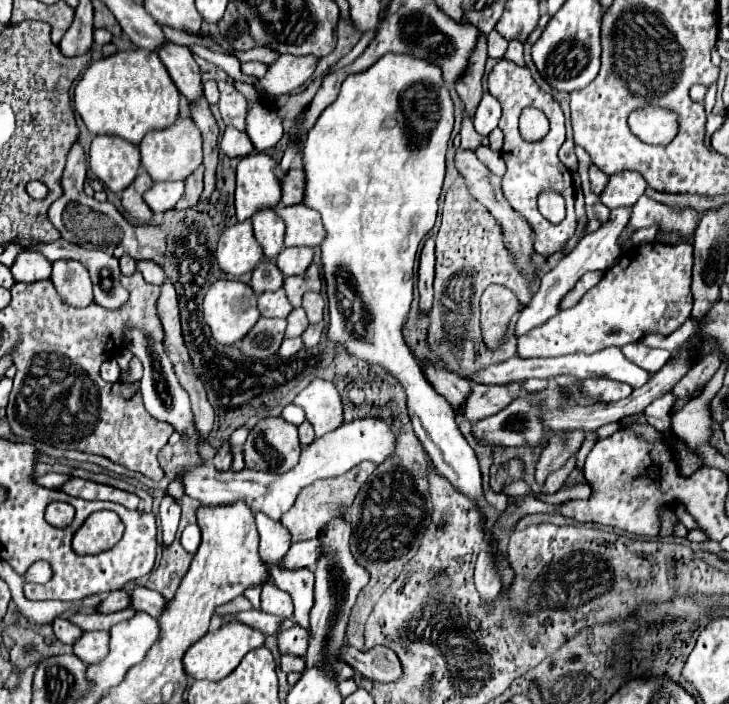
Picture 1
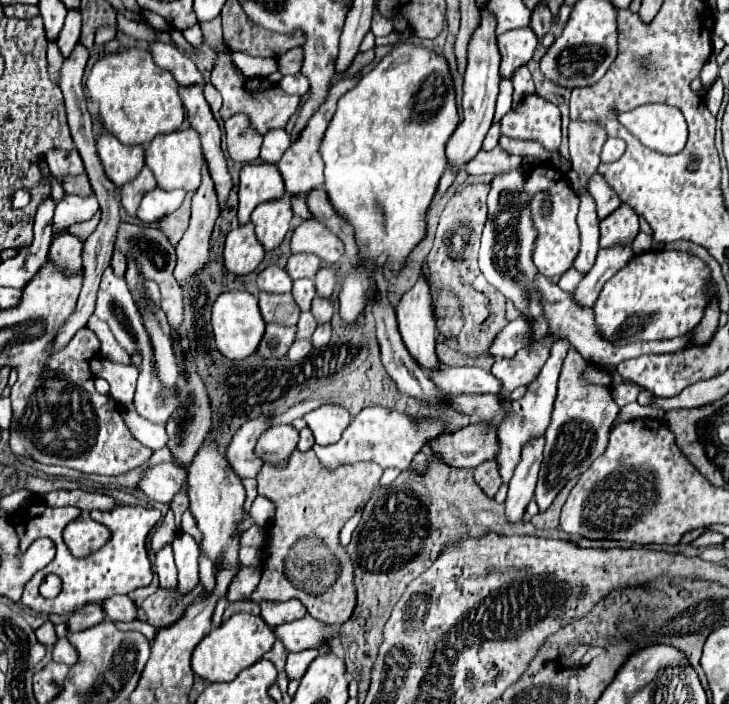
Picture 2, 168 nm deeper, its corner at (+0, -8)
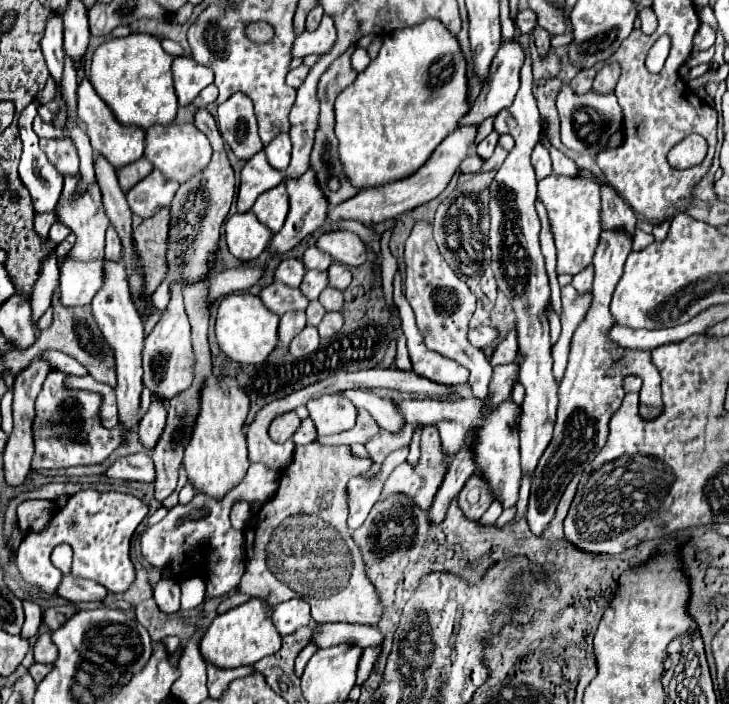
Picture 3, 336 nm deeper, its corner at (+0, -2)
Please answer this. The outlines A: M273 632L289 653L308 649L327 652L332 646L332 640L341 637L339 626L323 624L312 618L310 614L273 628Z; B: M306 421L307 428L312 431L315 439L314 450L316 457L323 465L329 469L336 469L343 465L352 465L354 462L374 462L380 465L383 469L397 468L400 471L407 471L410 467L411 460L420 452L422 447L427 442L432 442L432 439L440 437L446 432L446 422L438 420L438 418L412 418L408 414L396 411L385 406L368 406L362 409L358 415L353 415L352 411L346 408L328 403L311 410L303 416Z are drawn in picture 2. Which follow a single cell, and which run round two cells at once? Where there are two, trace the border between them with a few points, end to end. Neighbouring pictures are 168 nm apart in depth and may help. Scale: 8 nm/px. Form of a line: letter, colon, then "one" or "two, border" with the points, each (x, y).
A: one
B: two, border (353, 415), (350, 423), (334, 443), (327, 445), (315, 444)

